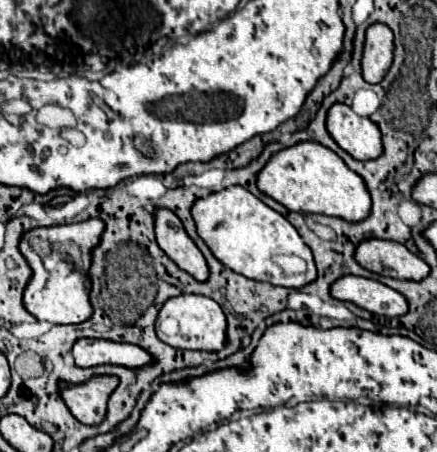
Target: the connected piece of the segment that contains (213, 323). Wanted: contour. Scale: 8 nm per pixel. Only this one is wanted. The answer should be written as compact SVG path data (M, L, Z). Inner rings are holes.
M179 295L169 299L163 309L159 311L157 323L155 323L157 335L163 343L171 345L171 347L179 347L179 349L195 349L195 351L221 351L227 343L227 319L223 309L209 297L205 295ZM173 317L179 323L179 331L177 335L165 335L161 331L161 321Z

